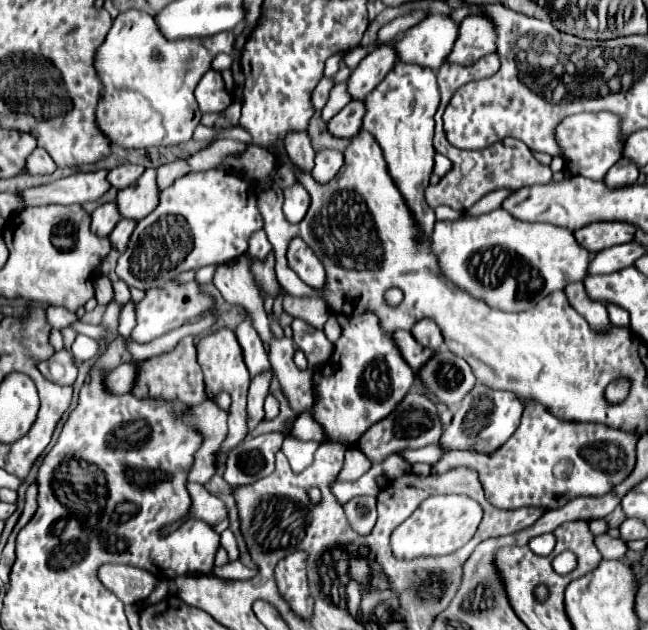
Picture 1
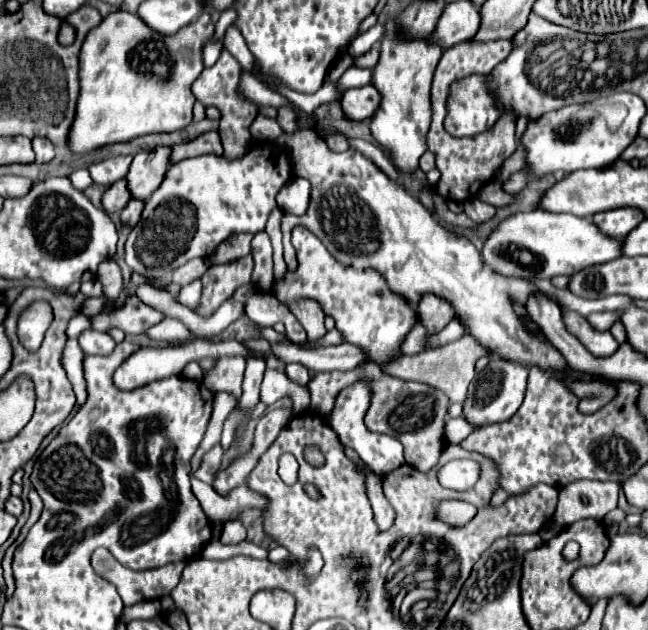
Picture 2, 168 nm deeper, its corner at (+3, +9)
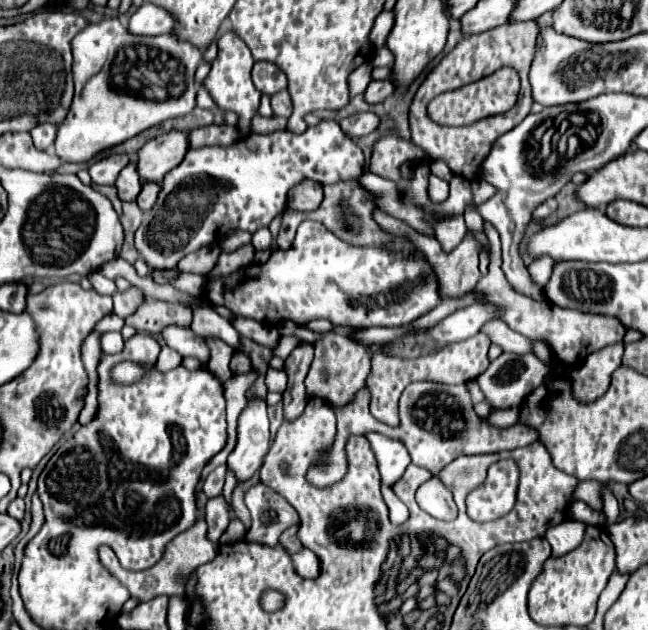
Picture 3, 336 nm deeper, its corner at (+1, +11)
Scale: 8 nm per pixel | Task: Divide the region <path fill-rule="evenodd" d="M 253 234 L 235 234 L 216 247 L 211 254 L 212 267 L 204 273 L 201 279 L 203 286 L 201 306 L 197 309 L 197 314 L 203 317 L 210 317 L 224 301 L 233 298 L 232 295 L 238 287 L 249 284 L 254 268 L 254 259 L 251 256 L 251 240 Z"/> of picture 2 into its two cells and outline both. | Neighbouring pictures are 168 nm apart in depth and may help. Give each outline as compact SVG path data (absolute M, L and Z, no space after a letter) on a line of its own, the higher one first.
M241 233L235 234L216 247L216 250L211 254L212 265L220 263L235 262L248 254L251 254L251 240L253 234Z
M251 254L235 262L212 265L201 279L203 290L197 314L203 317L212 316L224 301L233 298L238 287L251 282L253 268L254 259Z

